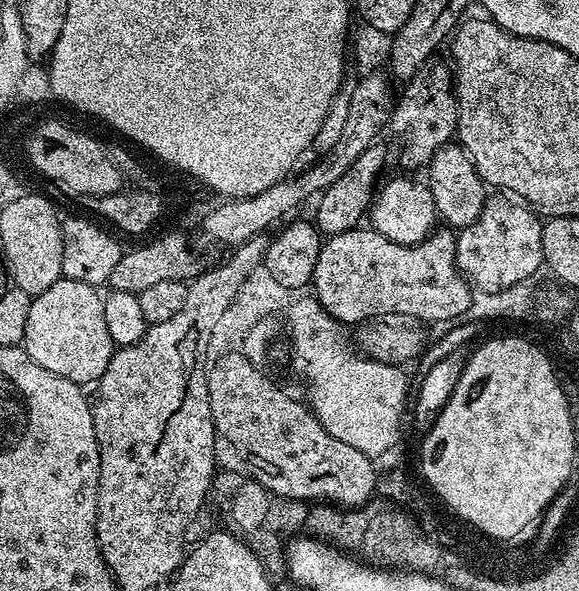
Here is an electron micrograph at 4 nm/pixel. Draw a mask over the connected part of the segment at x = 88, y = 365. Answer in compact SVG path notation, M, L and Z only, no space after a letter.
M60 279L53 286L47 286L43 294L32 297L27 310L27 326L23 347L25 353L43 370L51 370L51 374L59 374L59 378L67 378L71 382L88 386L89 383L100 381L107 362L112 358L115 345L111 334L107 334L107 318L103 318L105 301L102 293L94 285Z

